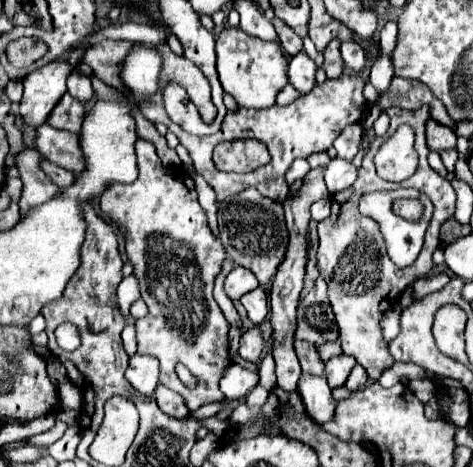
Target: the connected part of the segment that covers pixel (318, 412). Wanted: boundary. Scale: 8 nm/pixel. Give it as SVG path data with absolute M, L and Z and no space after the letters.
M302 374L298 382L298 392L302 396L302 402L310 418L320 420L320 422L328 422L332 418L336 400L332 398L332 390L324 376Z

